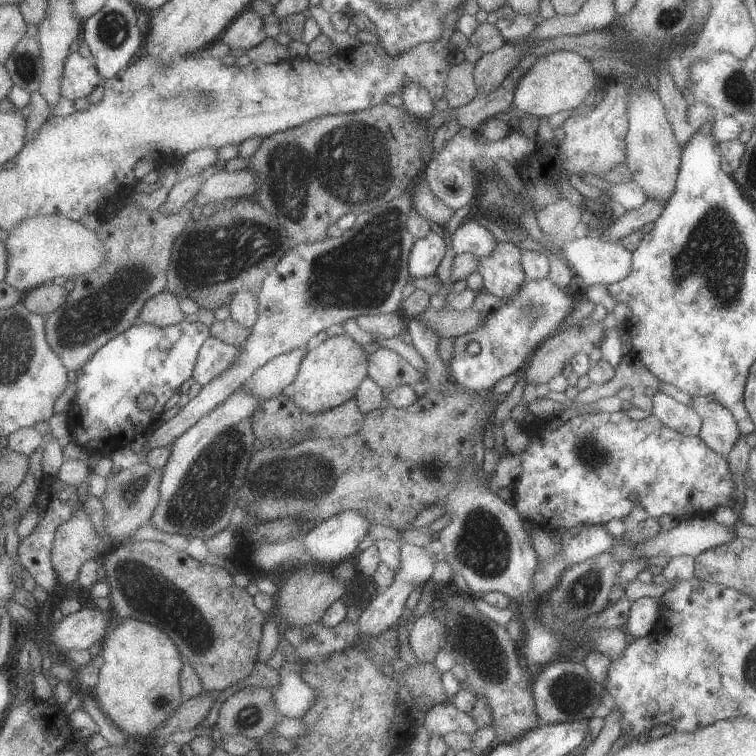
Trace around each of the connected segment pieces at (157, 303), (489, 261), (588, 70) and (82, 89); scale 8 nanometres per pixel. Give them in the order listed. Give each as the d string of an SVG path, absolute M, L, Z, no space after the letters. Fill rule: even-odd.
M167 291L150 299L145 306L145 311L141 314L141 322L169 327L184 322L186 317L180 297Z
M500 242L492 256L480 257L480 273L484 276L484 290L500 298L514 298L529 280L522 262L524 251L516 244Z
M558 51L539 57L516 90L515 107L538 119L558 112L579 112L586 96L596 86L597 74L586 57L572 51Z
M74 52L68 58L63 78L63 94L70 100L88 98L96 88L105 86L106 78L93 58Z

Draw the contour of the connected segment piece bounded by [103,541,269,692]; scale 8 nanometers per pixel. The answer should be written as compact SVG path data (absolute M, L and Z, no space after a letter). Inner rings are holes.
M159 541L127 542L104 563L112 589L112 607L124 618L146 621L163 629L178 643L185 660L190 660L202 677L206 692L223 692L254 674L261 661L267 612L258 606L255 596L234 580L231 566L224 568L196 560L187 551L178 551Z

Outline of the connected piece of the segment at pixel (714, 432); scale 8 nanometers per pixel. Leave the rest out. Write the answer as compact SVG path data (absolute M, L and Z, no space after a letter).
M694 396L692 407L703 420L699 437L714 452L727 456L740 438L740 429L734 415L718 401L708 400L708 396Z

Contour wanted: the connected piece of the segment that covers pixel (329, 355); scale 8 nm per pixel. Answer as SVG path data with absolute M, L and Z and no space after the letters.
M347 333L330 337L322 344L314 344L307 353L307 356L303 360L298 380L294 383L296 390L294 392L294 400L298 402L298 406L304 412L310 412L310 414L320 414L320 412L334 410L334 408L346 404L349 400L357 398L362 384L370 377L369 372L370 354L364 350L364 343L357 342Z

